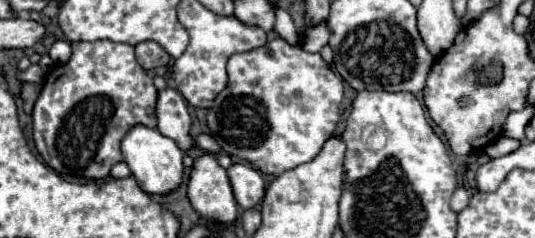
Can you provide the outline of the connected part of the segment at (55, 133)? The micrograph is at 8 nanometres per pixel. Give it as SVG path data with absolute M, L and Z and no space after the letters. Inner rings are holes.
M107 39L73 43L71 59L63 65L55 65L47 73L41 95L33 107L31 117L36 149L41 153L43 161L59 173L77 175L95 181L107 179L111 167L123 161L119 145L125 133L135 125L145 125L145 127L157 125L153 115L145 115L145 107L153 107L155 101L157 101L157 89L153 85L153 79L137 63L131 45L113 43Z

